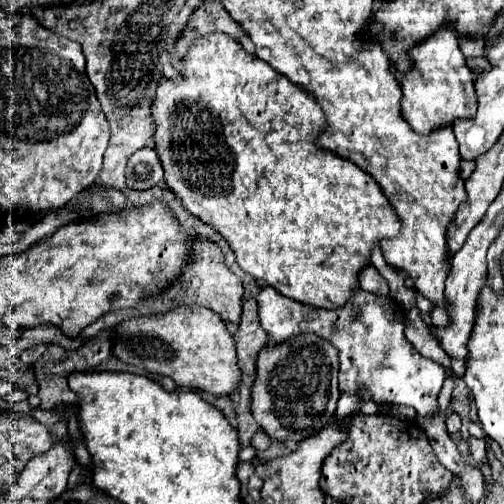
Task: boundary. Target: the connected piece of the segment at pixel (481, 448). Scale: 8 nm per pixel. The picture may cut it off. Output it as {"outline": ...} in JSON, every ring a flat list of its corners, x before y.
{"outline":[[468,437,466,439,468,441,468,451,470,451,470,455,472,455,472,459,476,459,478,463,484,463,486,461,486,443,482,441,482,439,478,439,478,437]]}

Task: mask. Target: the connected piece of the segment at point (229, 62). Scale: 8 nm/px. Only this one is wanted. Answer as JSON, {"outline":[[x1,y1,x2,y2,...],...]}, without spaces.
{"outline":[[208,33,204,37,194,39,190,43,188,53,182,59,182,69,178,73,180,73,180,81,170,79,170,77,158,79,156,97,150,107,150,115,154,119,154,135,152,137,156,143,156,153,160,157,162,167,164,167,164,181,170,187,170,191,182,201,184,209,188,209,202,223,214,227,228,241,230,249,236,255,238,265,248,275,252,275,260,285,266,283,270,287,274,287,278,293,282,293,284,297,296,299,298,303,306,303,312,307,322,307,322,309,342,307,350,299,352,291,358,289,358,273,368,265,370,251,372,251,372,247,376,247,378,239,394,237,400,233,398,215,394,215,392,205,388,205,378,183,368,173,360,171,360,167,356,167,354,163,350,163,330,151,316,147,316,143,314,143,316,133,320,133,324,129,324,113,320,111,320,105,306,91,302,91,294,83,288,83,288,79,284,79,282,75,276,75,276,71,272,71,272,67,268,67,268,63,264,63,256,55,246,53,244,47,236,39,232,39,230,35]]}

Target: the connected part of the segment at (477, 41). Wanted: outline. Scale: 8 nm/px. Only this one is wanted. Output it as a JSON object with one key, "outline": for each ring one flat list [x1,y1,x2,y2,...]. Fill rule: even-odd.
{"outline":[[460,36,459,47,466,59,484,57,483,38]]}

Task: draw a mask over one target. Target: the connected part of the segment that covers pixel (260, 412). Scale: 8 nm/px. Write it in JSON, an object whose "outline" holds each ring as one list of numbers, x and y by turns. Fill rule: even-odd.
{"outline":[[298,335,280,345,260,349,256,379,252,383,250,413,270,439,298,443,316,435,336,415,338,391,338,349,318,335]]}

